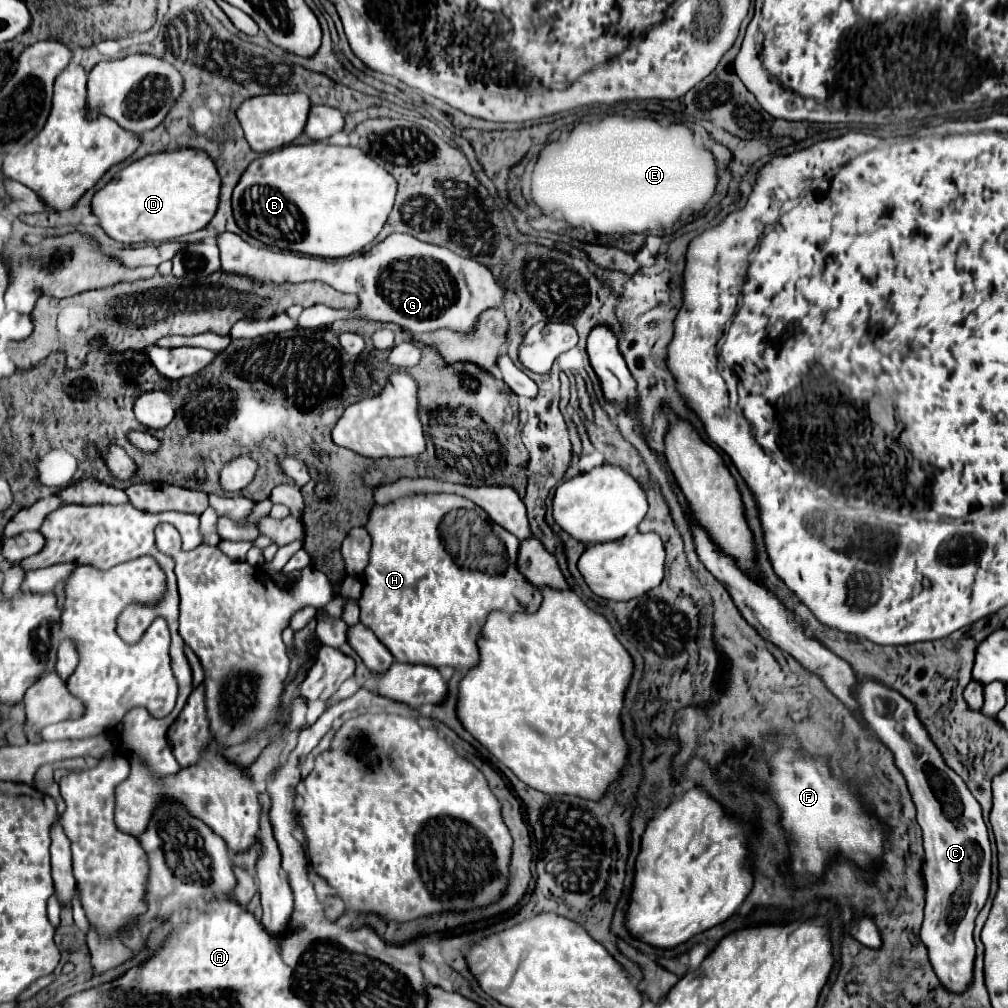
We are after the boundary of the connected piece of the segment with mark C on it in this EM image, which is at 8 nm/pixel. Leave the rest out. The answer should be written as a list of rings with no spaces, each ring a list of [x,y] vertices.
[[[868,679],[858,681],[856,699],[870,729],[894,753],[896,765],[904,773],[918,809],[918,825],[924,833],[926,851],[922,869],[926,881],[926,909],[920,929],[922,943],[928,949],[940,985],[950,993],[964,993],[974,981],[974,919],[990,893],[990,841],[980,805],[968,793],[964,781],[944,765],[940,751],[932,745],[908,699]]]

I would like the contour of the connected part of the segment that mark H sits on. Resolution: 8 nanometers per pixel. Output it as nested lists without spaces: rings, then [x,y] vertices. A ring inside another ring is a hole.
[[[436,493],[404,497],[404,501],[388,505],[388,509],[374,505],[366,529],[372,535],[372,551],[368,569],[364,571],[362,597],[358,601],[360,623],[388,647],[398,663],[422,663],[436,669],[446,665],[468,671],[480,661],[476,639],[492,611],[536,613],[542,603],[540,589],[532,587],[516,567],[520,541],[504,527],[496,525],[484,509],[464,497]],[[448,513],[454,515],[444,519]]]

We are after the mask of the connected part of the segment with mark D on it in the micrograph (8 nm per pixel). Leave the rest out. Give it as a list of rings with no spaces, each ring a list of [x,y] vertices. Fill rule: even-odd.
[[[178,149],[164,151],[156,155],[146,155],[128,167],[124,167],[106,187],[102,187],[94,199],[92,209],[100,219],[100,227],[120,243],[150,243],[150,241],[170,241],[182,235],[204,229],[216,215],[220,201],[220,175],[214,161],[202,149]]]

